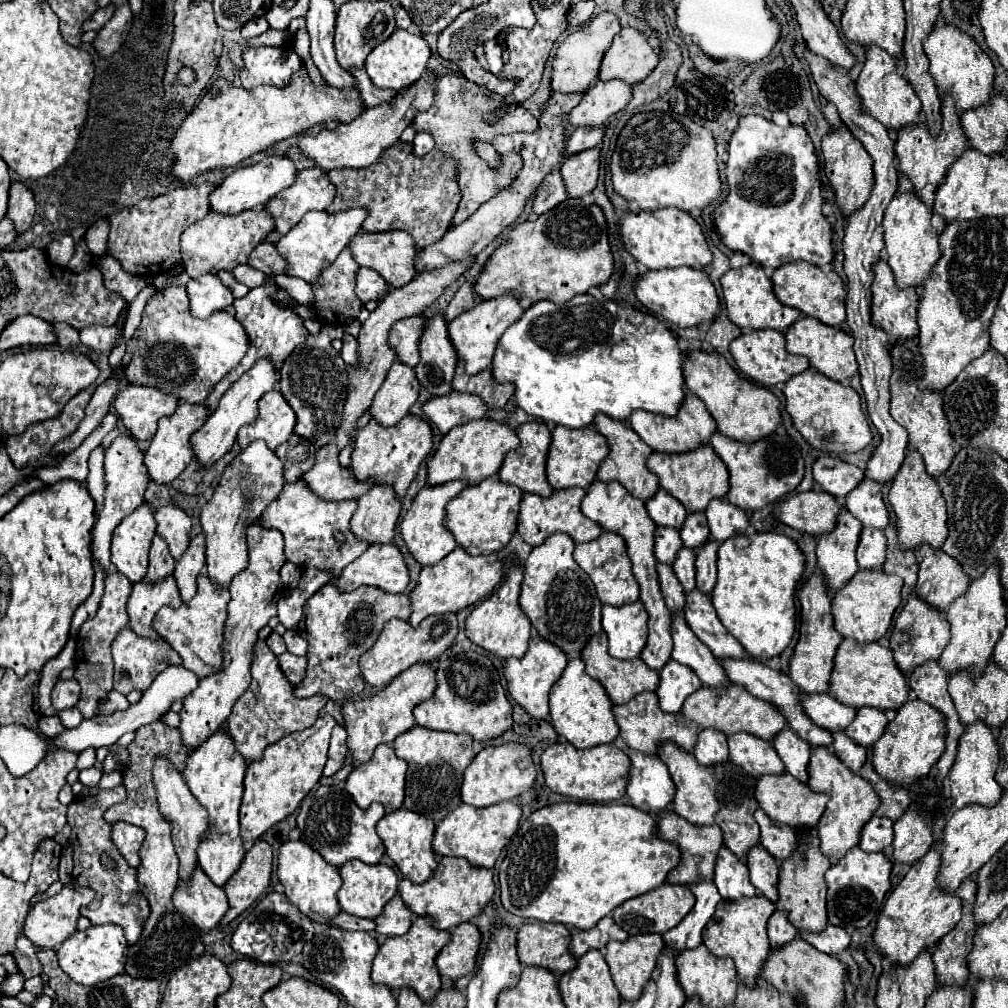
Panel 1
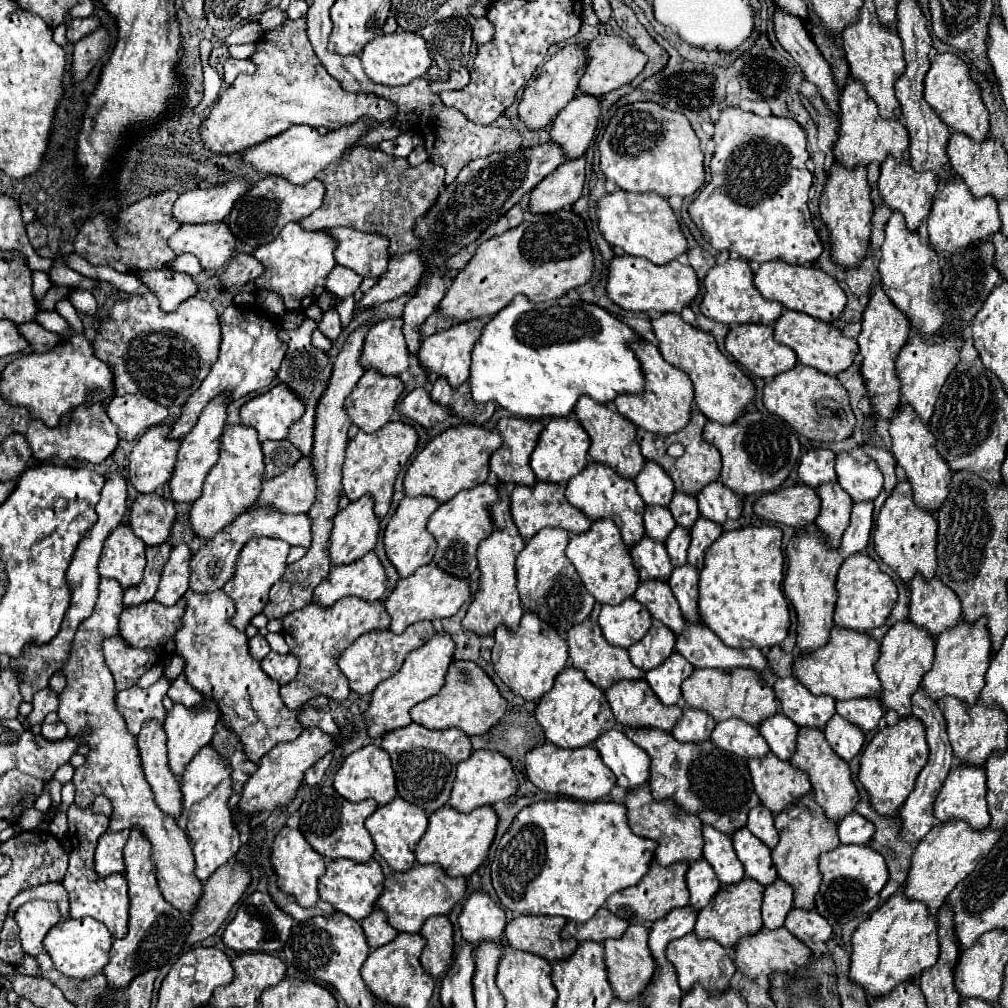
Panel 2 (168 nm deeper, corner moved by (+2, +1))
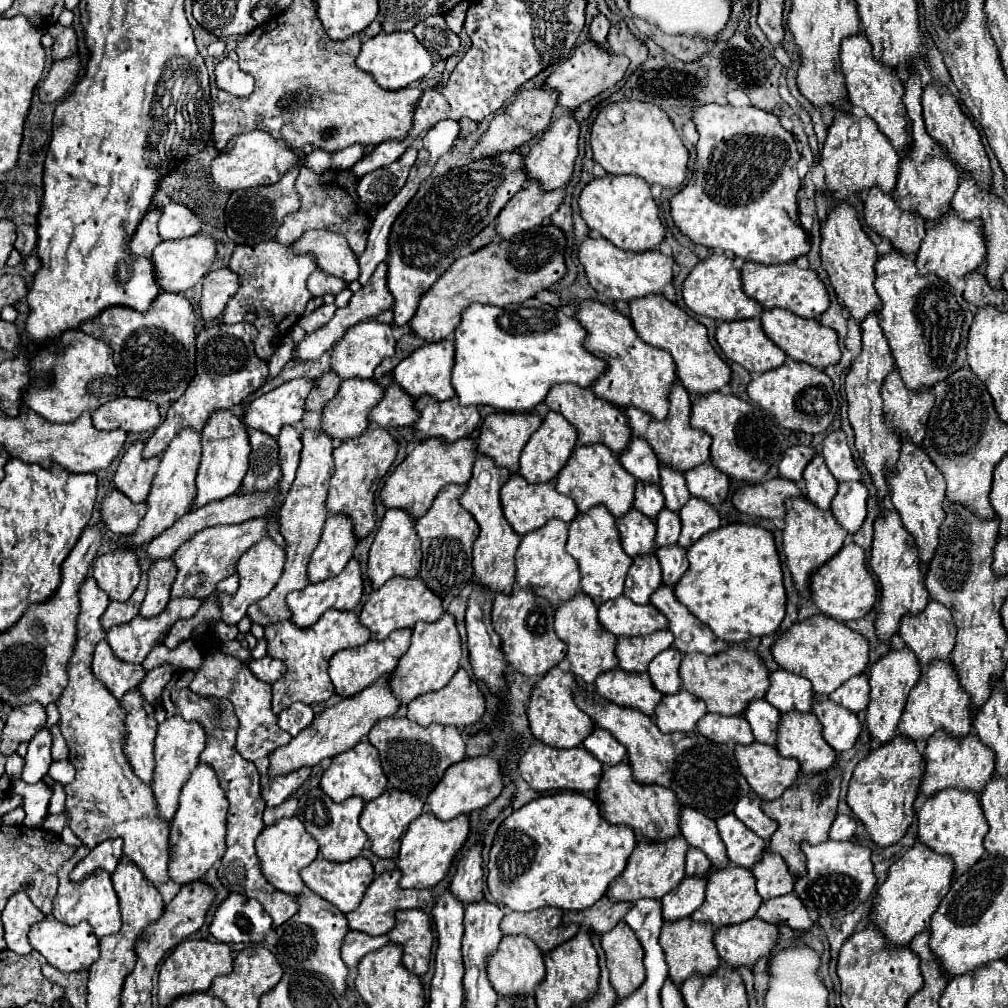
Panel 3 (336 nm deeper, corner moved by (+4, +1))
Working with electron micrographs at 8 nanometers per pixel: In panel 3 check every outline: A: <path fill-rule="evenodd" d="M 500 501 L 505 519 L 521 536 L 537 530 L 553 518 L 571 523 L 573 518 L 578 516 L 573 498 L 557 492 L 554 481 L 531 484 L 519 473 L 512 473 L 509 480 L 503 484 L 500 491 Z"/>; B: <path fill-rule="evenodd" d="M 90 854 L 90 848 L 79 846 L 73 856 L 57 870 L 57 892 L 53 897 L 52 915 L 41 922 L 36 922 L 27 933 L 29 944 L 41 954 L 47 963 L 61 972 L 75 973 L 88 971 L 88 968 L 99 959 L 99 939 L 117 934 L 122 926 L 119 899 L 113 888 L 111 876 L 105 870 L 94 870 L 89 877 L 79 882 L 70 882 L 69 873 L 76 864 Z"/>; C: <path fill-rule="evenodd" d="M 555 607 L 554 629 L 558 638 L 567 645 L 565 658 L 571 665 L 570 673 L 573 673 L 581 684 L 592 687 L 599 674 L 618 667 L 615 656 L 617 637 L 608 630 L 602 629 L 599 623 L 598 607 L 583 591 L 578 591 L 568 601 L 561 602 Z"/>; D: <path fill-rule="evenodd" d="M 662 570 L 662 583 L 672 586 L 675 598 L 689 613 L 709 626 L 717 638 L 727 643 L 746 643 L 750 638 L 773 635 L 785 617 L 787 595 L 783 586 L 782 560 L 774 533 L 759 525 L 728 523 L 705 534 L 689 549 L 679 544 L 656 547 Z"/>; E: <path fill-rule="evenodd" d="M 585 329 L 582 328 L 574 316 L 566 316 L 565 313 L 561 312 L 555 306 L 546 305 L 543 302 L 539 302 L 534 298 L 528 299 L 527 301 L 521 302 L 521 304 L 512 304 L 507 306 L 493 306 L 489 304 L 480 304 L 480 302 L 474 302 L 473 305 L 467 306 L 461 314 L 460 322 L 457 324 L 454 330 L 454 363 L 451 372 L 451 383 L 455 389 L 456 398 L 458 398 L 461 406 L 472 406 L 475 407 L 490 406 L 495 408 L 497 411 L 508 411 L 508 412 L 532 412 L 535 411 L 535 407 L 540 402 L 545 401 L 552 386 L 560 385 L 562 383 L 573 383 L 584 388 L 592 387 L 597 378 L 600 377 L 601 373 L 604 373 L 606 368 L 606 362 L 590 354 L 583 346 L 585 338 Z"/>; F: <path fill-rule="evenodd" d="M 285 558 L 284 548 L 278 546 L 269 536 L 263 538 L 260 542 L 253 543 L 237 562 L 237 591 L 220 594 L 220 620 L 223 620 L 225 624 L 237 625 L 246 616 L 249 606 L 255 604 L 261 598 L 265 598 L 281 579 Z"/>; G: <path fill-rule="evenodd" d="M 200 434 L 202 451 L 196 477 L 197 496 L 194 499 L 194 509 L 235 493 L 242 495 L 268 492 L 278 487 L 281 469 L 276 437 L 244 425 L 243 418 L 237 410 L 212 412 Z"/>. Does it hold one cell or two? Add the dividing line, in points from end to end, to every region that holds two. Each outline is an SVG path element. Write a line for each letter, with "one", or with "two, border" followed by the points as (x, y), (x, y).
A: one
B: two, border (51, 916), (67, 925), (75, 925), (85, 921), (98, 939)
C: one
D: two, border (687, 549), (688, 568), (676, 582), (675, 587)
E: one
F: one
G: two, border (244, 425), (250, 453), (248, 467), (238, 492)

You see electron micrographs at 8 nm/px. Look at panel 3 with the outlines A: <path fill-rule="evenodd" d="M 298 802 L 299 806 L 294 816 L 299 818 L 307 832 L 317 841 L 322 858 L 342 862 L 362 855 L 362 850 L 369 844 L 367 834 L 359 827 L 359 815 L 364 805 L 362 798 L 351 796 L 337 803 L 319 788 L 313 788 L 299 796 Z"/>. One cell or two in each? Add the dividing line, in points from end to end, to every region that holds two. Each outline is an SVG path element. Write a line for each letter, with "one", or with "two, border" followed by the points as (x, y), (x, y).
A: one

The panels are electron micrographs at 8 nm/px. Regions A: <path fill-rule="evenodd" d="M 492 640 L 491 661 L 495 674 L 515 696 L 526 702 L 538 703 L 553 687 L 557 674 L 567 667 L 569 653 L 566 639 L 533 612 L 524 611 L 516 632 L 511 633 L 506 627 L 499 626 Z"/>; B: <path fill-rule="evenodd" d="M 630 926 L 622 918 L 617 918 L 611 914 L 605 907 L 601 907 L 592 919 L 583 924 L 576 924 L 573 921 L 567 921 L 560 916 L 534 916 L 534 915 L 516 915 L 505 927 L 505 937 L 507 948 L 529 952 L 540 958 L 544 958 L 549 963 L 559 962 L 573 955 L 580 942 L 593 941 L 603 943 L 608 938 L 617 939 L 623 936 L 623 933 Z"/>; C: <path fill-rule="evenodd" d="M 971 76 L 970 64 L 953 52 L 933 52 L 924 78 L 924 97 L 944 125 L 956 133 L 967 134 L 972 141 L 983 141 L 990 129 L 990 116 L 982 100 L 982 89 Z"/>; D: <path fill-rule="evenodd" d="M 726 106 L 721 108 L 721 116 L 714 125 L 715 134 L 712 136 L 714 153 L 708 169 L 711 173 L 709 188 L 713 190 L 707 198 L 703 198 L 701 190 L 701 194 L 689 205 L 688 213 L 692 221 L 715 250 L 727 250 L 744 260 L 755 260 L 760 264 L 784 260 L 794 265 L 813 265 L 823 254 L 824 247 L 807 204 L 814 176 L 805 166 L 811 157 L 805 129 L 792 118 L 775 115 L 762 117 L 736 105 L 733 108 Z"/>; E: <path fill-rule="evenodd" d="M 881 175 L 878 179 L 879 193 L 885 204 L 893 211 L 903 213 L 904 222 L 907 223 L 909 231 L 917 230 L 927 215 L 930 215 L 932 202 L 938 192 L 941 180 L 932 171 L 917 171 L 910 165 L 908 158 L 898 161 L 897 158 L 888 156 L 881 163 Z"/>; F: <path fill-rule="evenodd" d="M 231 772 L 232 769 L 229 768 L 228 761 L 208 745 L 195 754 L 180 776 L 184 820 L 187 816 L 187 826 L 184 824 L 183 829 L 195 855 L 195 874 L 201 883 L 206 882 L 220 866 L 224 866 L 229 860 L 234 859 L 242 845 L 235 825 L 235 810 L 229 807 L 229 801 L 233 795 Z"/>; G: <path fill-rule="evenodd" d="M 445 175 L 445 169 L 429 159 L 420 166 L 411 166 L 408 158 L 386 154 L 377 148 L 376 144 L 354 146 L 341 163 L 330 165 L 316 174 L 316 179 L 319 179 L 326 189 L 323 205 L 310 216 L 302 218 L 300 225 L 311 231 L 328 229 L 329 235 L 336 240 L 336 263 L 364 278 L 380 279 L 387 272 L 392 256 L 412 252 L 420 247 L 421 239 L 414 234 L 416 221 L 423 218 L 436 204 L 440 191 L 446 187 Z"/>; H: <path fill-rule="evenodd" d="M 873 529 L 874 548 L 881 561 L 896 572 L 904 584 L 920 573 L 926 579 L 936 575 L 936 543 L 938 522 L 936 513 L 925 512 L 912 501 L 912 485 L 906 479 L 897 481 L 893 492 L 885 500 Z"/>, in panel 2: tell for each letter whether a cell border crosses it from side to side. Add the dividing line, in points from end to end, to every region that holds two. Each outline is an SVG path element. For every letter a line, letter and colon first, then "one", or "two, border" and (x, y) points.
A: one
B: two, border (568, 921), (559, 934), (563, 938), (574, 937), (579, 942)
C: one
D: one
E: one
F: one
G: two, border (328, 229), (348, 226), (381, 233), (389, 242), (389, 252), (392, 255)
H: one

